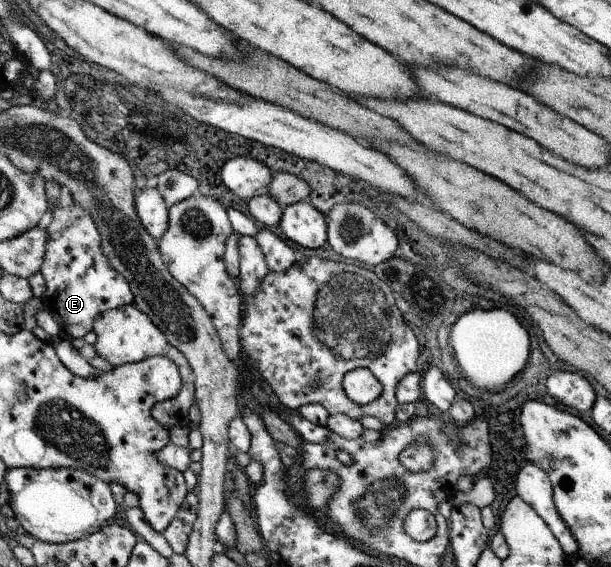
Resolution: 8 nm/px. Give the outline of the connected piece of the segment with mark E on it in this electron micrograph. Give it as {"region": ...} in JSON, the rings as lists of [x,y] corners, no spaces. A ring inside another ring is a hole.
{"region":[[[74,201],[66,208],[57,203],[51,210],[51,223],[45,229],[49,236],[47,252],[40,270],[46,282],[46,289],[42,296],[43,305],[51,313],[56,333],[69,339],[83,338],[89,330],[94,330],[94,324],[101,314],[115,307],[131,304],[135,300],[135,295],[128,280],[125,280],[125,277],[112,267],[111,261],[104,255],[100,231],[90,212]]]}

